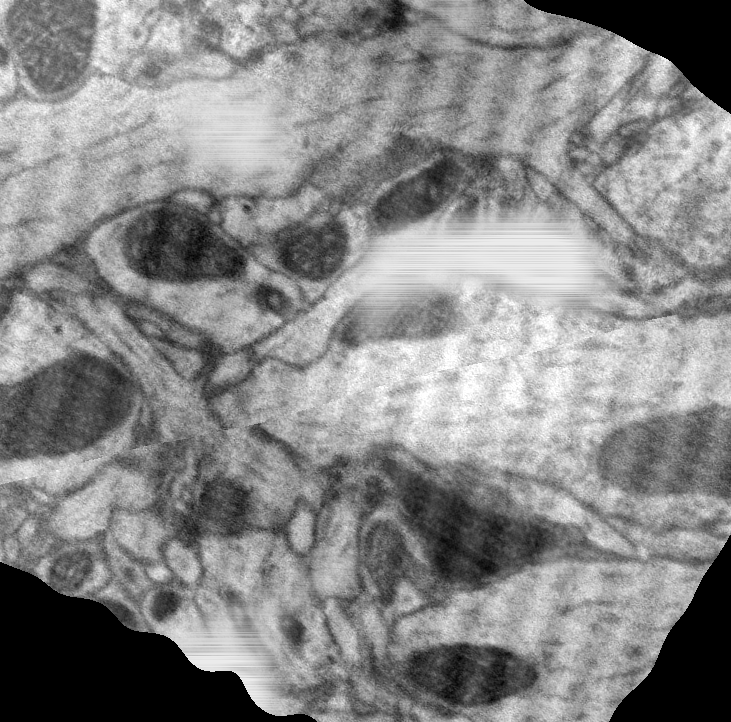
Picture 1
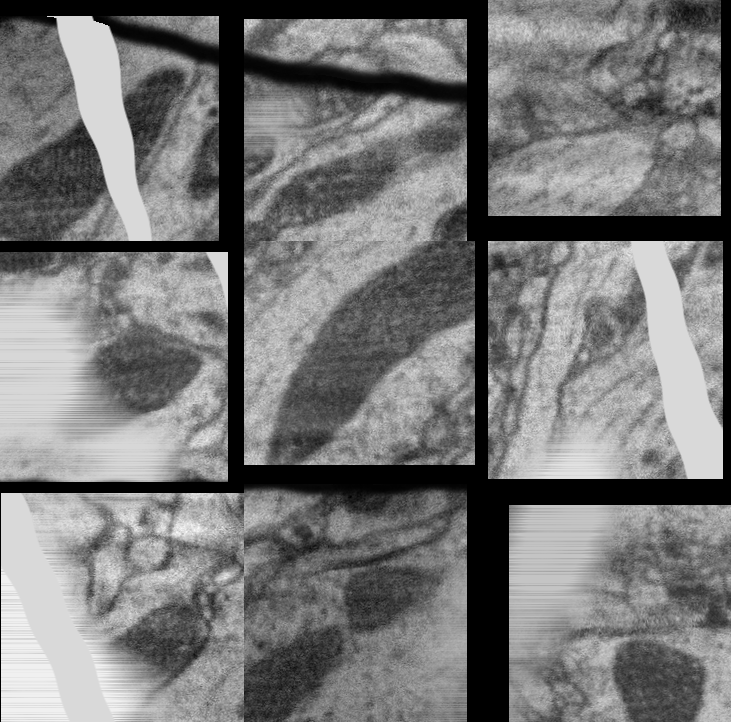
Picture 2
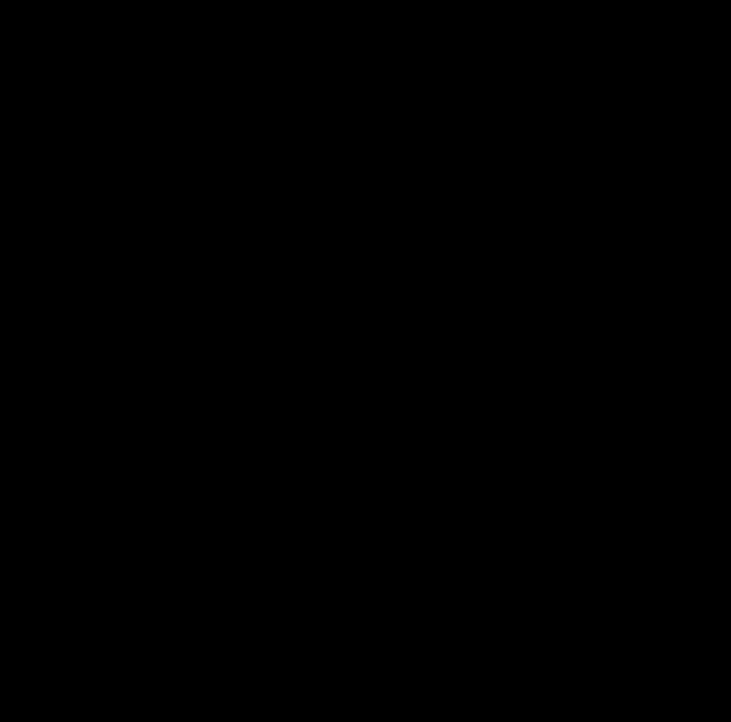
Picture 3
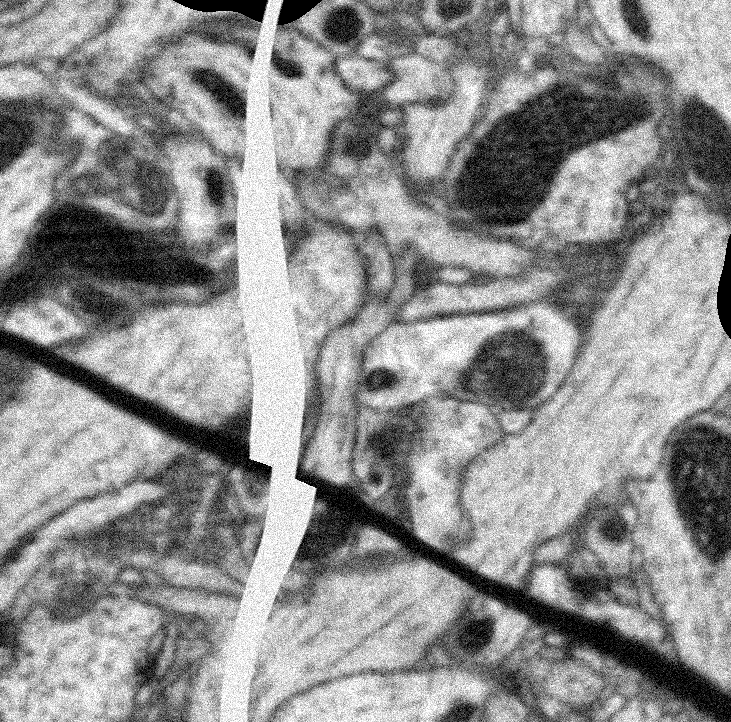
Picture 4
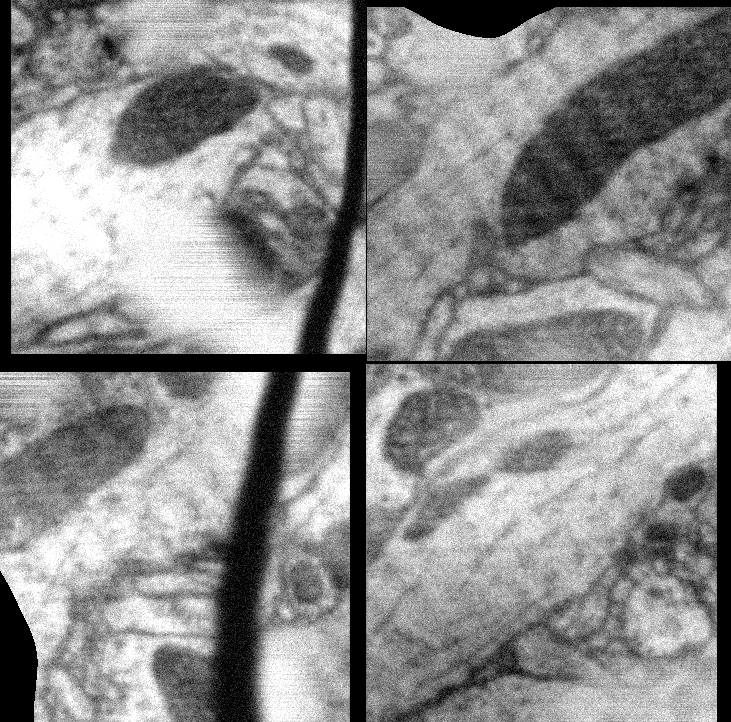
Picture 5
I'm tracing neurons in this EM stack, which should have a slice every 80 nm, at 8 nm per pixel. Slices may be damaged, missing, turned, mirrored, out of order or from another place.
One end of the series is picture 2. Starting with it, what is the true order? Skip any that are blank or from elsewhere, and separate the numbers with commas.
2, 5, 1, 4

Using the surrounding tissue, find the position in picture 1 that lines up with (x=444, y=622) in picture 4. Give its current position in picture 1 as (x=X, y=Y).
(x=396, y=42)

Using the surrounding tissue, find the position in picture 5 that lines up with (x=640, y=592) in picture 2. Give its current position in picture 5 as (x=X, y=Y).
(x=177, y=592)

